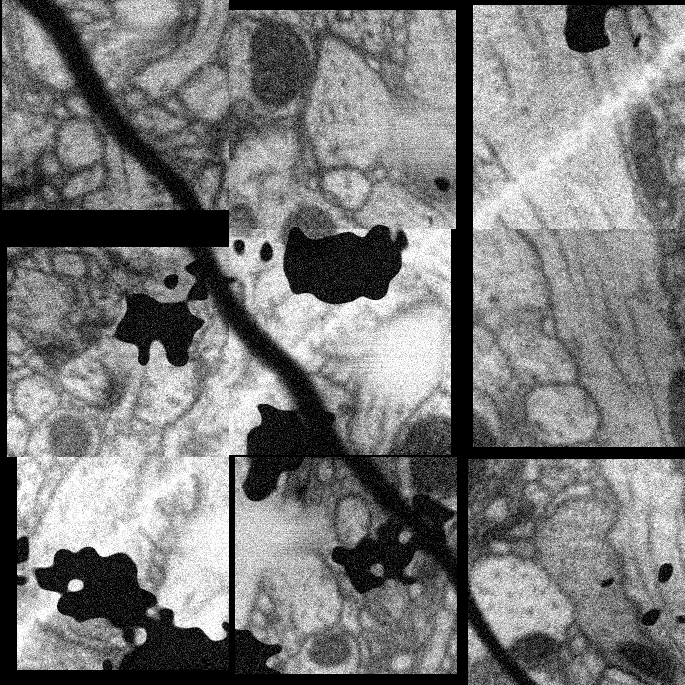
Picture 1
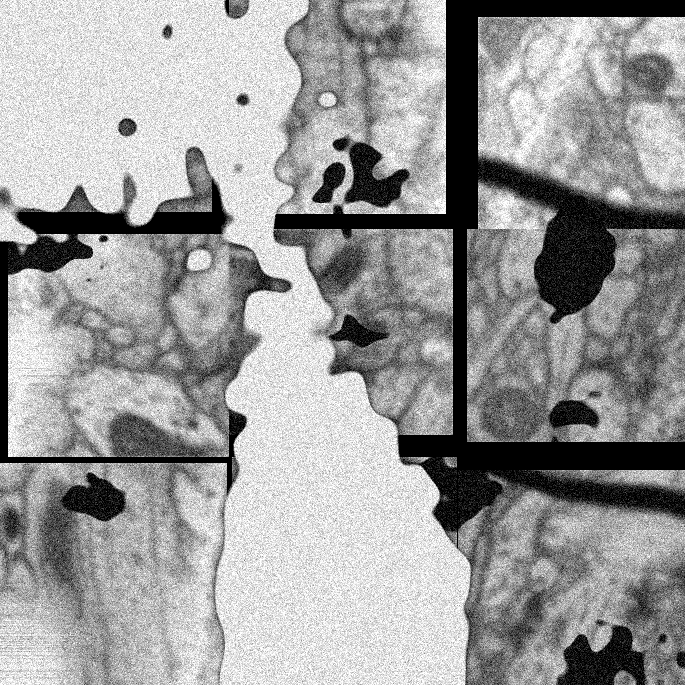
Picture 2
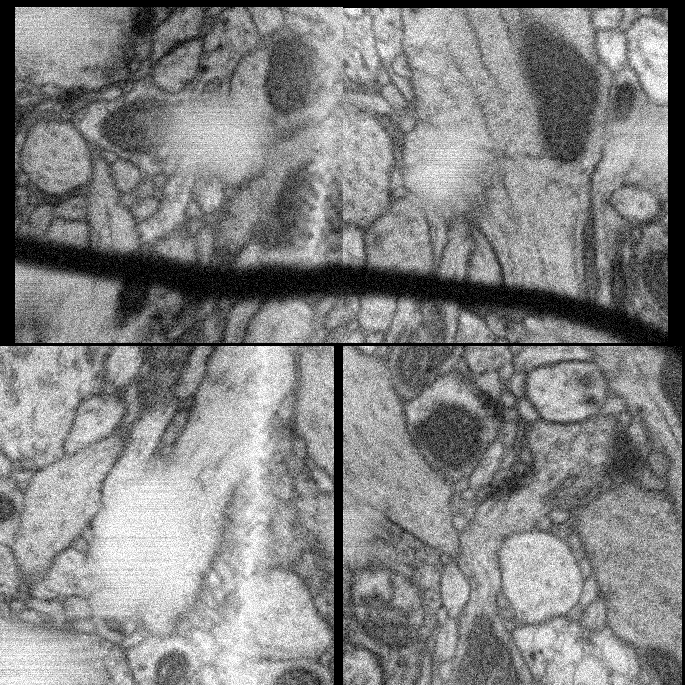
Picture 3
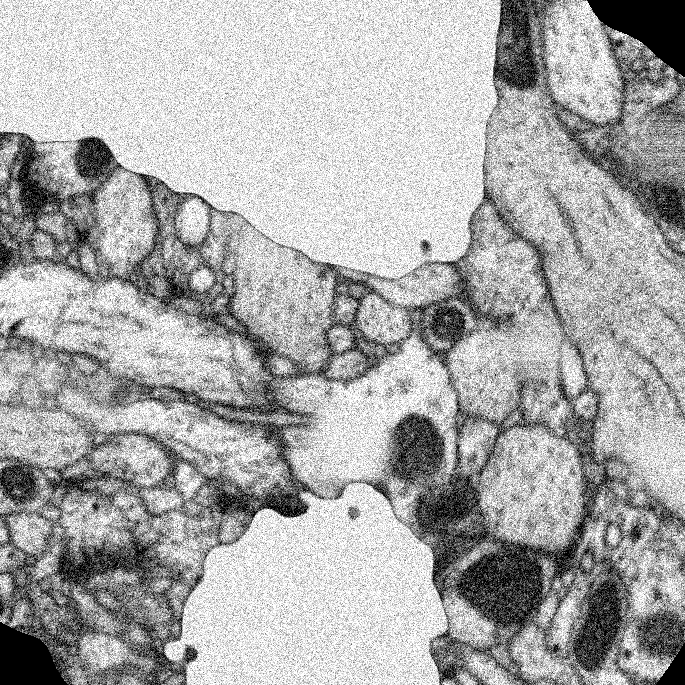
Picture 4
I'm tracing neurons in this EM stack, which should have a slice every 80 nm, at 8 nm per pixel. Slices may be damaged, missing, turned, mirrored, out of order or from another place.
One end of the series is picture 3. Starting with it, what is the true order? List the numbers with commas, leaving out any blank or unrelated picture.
3, 2, 4, 1

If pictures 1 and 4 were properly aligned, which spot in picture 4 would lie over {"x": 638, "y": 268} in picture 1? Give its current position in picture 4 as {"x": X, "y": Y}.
{"x": 590, "y": 174}

